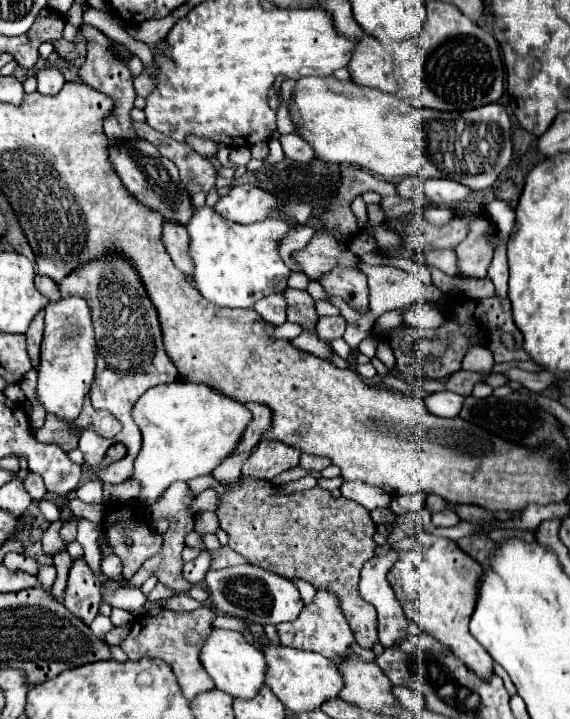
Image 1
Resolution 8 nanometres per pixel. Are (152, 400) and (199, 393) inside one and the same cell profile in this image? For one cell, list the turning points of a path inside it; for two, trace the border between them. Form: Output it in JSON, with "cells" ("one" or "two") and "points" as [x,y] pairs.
{"cells":"one","points":[[175,396]]}

